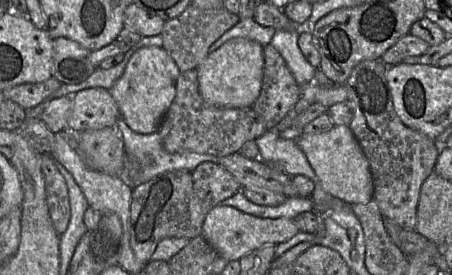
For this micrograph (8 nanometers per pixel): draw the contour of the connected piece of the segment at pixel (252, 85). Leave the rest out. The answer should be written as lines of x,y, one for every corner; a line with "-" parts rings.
233,38
210,52
196,70
199,92
214,106
250,108
260,94
264,68
263,46
254,40

